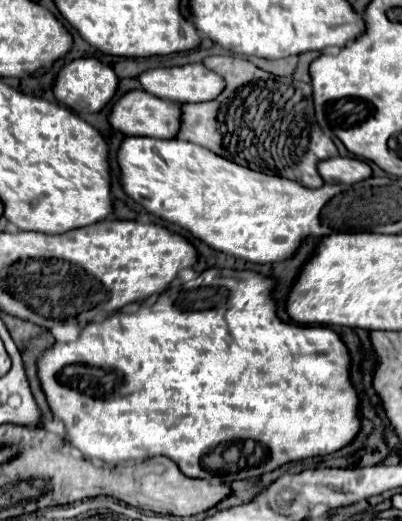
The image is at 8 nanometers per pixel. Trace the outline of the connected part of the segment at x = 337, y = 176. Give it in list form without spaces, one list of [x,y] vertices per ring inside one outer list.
[[[352,157],[324,159],[324,161],[320,161],[318,171],[326,183],[346,183],[346,185],[364,181],[372,175],[372,169],[366,161],[352,159]]]

